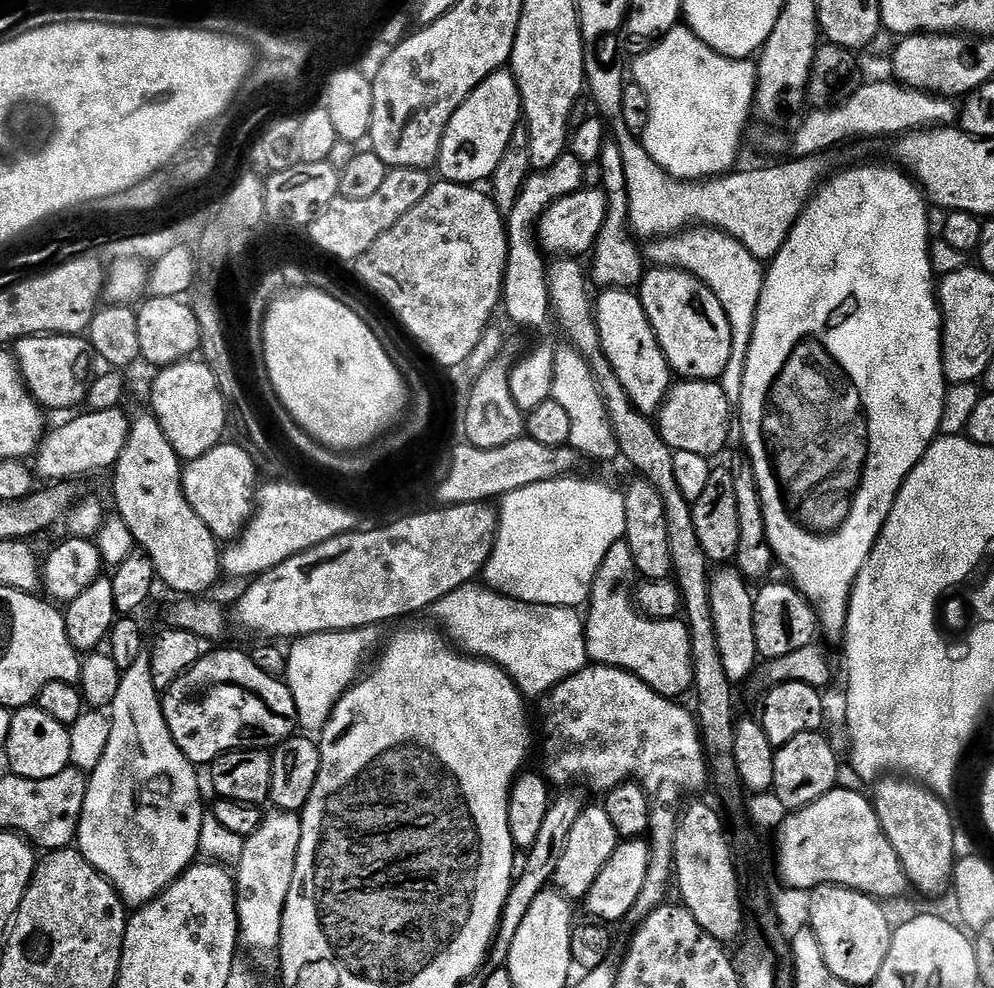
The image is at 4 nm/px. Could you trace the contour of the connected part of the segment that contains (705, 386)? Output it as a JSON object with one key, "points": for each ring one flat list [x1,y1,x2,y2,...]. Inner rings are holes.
{"points":[[681,379,673,383,658,413,660,437,672,447,673,453,689,452,709,458,728,444,728,431,734,428,734,405,728,401,723,383,716,380]]}

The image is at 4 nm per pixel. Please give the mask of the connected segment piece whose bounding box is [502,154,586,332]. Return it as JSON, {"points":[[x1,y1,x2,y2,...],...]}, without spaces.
{"points":[[571,154,558,158,554,166,533,171,523,184,514,207,506,216,508,260,502,300,506,308,515,307,510,314,514,323,533,328,536,332,542,331,547,326,552,307,552,297,548,295,549,265,546,260,544,264,546,256,538,243,540,220,554,202,585,187,584,172,586,172,586,165]]}

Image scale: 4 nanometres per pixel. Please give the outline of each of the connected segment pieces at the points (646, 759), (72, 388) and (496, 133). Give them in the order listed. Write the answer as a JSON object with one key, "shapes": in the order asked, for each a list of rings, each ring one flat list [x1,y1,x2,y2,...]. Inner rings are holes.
{"shapes":[[[592,664,581,672,566,677,561,684,554,685,539,703,540,716,544,719,542,772,553,785,572,786,575,785,572,784,575,780,585,780,590,787,597,788,604,794,619,784,633,780,643,784,648,791,652,801,652,857,650,870,646,870,642,894,638,894,636,899,635,911,640,914,654,911,669,899,668,883,671,885,674,880,675,834,682,805,692,796,691,792,700,792,710,784,710,757,705,752,697,717,693,713,691,716,680,702,658,694,650,686,646,686,646,682,639,680,633,672,611,668,605,664]],[[83,335,27,336,25,340,15,341,14,355,24,376,24,383,41,408,76,408,87,401,94,353]],[[508,70,492,72,454,110,440,143,439,175,451,184,476,186,479,180,491,181,521,120,520,88,515,76]]]}

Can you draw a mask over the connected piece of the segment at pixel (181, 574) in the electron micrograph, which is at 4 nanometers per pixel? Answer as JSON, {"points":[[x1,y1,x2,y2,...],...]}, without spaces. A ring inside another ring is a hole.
{"points":[[147,415,131,421,126,446,111,473,115,511,124,520,133,541,145,548,159,583,161,580,166,587,180,592,176,594,204,594,221,579,222,548,184,497,179,454,170,446,155,415]]}

